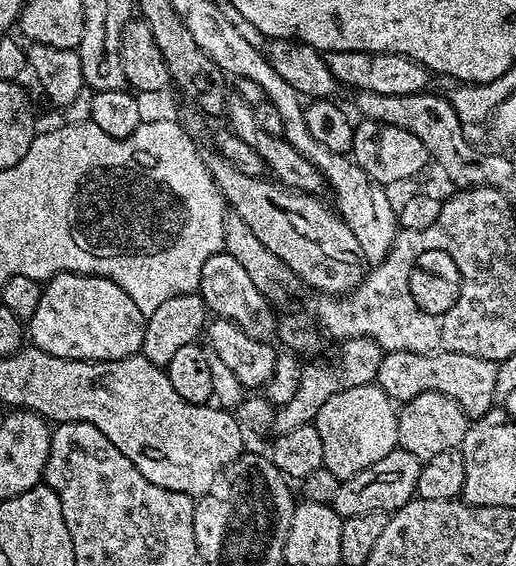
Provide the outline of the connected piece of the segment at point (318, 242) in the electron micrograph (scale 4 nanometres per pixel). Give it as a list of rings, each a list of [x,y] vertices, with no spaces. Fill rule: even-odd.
[[[214,151],[211,157],[205,158],[204,169],[209,180],[218,184],[222,199],[232,208],[233,214],[242,217],[244,223],[252,227],[256,239],[260,239],[260,243],[264,243],[264,247],[268,247],[272,255],[279,257],[297,275],[303,286],[311,285],[312,288],[319,289],[317,292],[322,295],[345,295],[358,286],[366,276],[368,269],[364,264],[356,235],[352,235],[352,231],[341,216],[331,206],[330,210],[324,202],[318,201],[322,199],[315,194],[283,189],[273,180],[244,175],[218,151]]]

